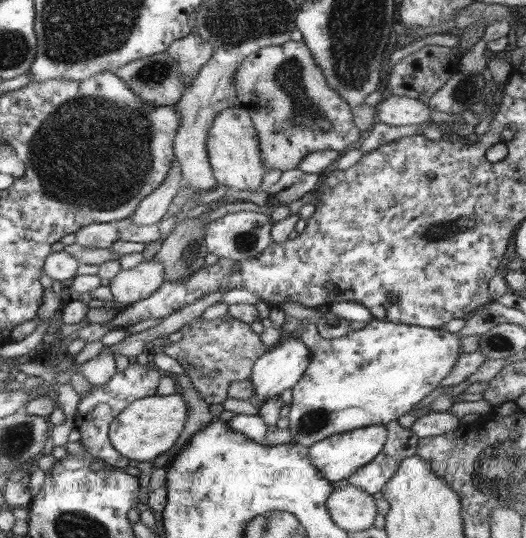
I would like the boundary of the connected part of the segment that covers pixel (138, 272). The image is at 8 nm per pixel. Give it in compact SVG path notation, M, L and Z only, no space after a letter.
M153 258L141 261L135 268L121 269L108 286L113 301L121 307L126 307L151 296L165 282L163 265Z

